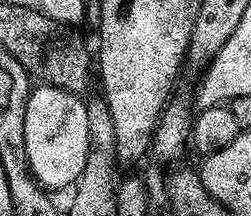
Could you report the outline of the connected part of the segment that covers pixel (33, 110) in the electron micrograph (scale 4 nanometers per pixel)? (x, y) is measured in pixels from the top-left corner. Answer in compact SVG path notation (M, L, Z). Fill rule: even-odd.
M43 84L30 94L24 115L26 164L43 186L51 190L73 186L82 174L90 136L90 113L82 106L82 97L64 89ZM42 88L42 89L38 89ZM51 185L51 186L50 186ZM54 188L54 189L53 189Z

